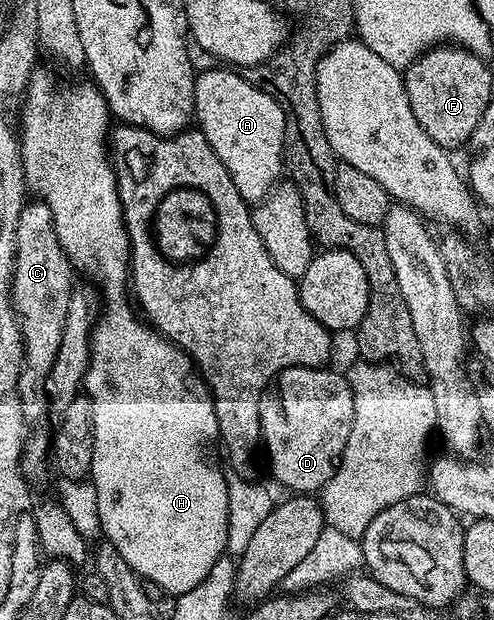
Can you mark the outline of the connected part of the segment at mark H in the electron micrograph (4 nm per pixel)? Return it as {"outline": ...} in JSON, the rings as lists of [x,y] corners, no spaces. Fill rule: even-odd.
{"outline":[[[37,76],[28,82],[27,90],[22,98],[22,104],[18,109],[18,136],[20,139],[20,158],[22,159],[22,171],[24,172],[24,184],[29,194],[35,195],[39,200],[45,201],[50,207],[50,215],[54,231],[58,237],[58,243],[62,251],[67,255],[77,274],[85,273],[92,281],[100,281],[99,292],[102,294],[102,312],[98,317],[98,324],[92,330],[91,356],[88,359],[88,370],[84,373],[83,392],[92,407],[92,438],[94,439],[94,455],[92,456],[92,471],[90,480],[96,488],[98,495],[98,515],[100,516],[100,533],[130,563],[130,567],[136,576],[144,581],[152,581],[166,592],[179,595],[198,587],[202,579],[214,567],[216,560],[225,556],[225,545],[227,543],[227,483],[225,481],[225,470],[216,466],[216,457],[212,454],[212,441],[219,438],[218,419],[214,415],[214,403],[208,387],[204,383],[197,368],[192,363],[192,358],[187,353],[167,341],[165,337],[156,332],[151,325],[145,323],[138,316],[133,302],[130,300],[130,254],[128,251],[128,232],[124,226],[124,212],[116,186],[116,172],[112,170],[112,159],[110,156],[110,114],[106,99],[101,95],[100,88],[91,80],[85,79],[77,85],[70,85],[63,89],[58,96],[56,89],[46,78]]]}

